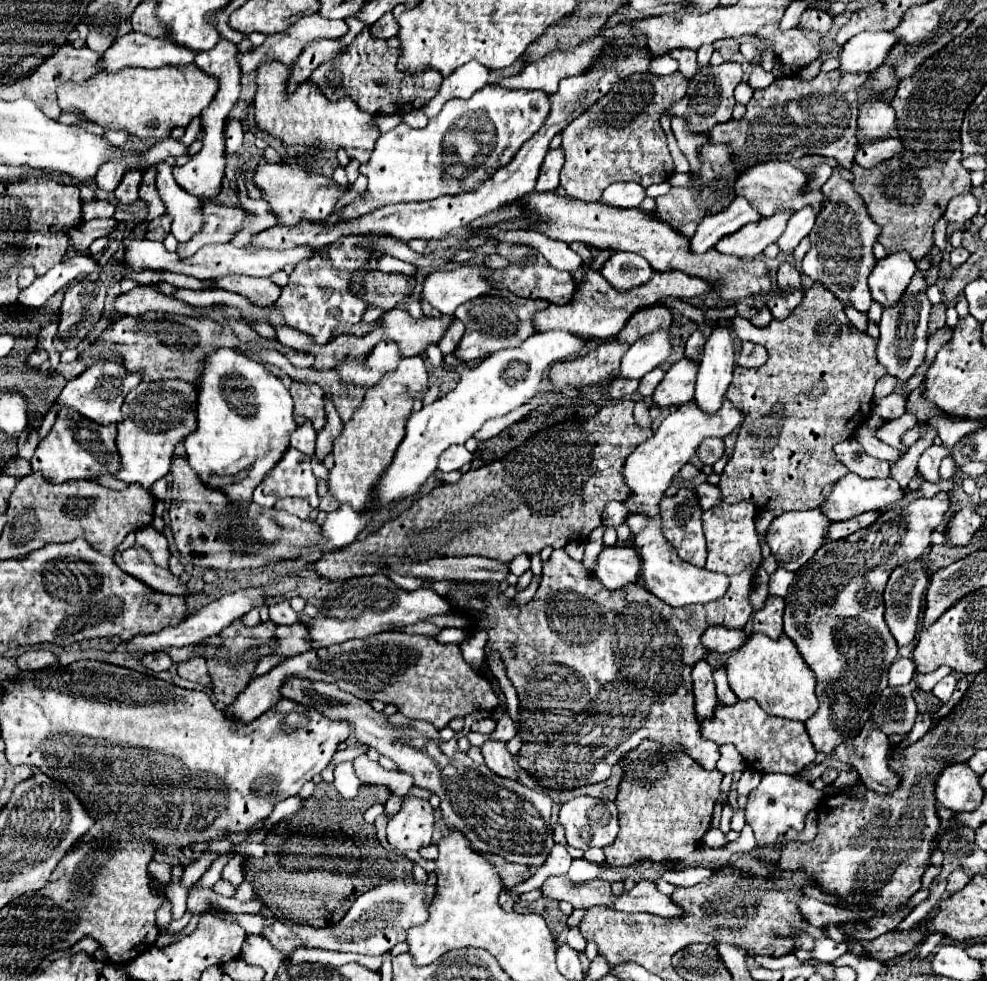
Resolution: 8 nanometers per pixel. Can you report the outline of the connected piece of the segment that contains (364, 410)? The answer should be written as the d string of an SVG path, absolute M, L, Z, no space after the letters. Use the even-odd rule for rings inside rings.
M420 356L402 358L398 368L380 378L366 390L362 404L354 410L352 418L344 424L340 436L334 440L334 468L328 474L330 494L338 502L348 502L356 510L370 506L370 490L392 462L398 444L406 434L406 420L412 412L422 408L422 396L428 390L428 374Z

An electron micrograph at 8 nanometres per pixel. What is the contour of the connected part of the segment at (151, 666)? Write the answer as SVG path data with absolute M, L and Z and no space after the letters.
M146 654L140 658L141 664L148 670L159 673L170 668L170 658L166 654Z

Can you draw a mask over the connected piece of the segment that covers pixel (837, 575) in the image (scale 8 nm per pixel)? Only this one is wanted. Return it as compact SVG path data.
M940 492L932 498L918 498L894 506L892 510L880 514L874 526L842 538L842 542L828 542L822 546L822 550L818 550L818 554L814 554L814 558L810 558L810 562L806 562L806 566L794 574L794 582L784 598L784 634L794 642L796 650L816 676L816 696L820 708L810 720L806 720L806 730L818 752L832 754L838 744L856 738L868 722L878 694L888 686L888 670L896 660L898 646L884 620L884 586L896 566L924 556L926 548L930 546L930 534L944 524L944 514L950 510L950 504L952 494Z

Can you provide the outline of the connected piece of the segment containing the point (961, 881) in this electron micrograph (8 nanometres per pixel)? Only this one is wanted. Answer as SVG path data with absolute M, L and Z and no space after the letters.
M962 870L952 872L948 876L948 892L958 892L960 888L964 888L968 884L968 880L970 880L970 876L966 872L962 872Z

